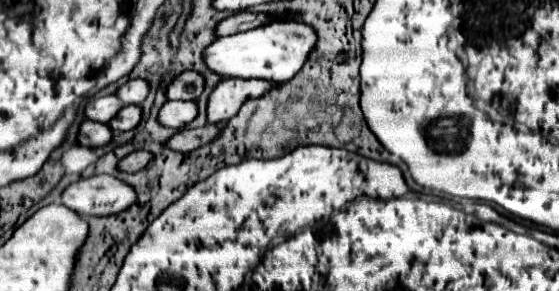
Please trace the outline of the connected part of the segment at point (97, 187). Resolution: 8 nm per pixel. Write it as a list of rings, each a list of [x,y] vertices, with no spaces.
[[[94,175],[68,185],[62,191],[62,205],[82,217],[114,215],[130,207],[136,199],[134,189],[114,175]]]

